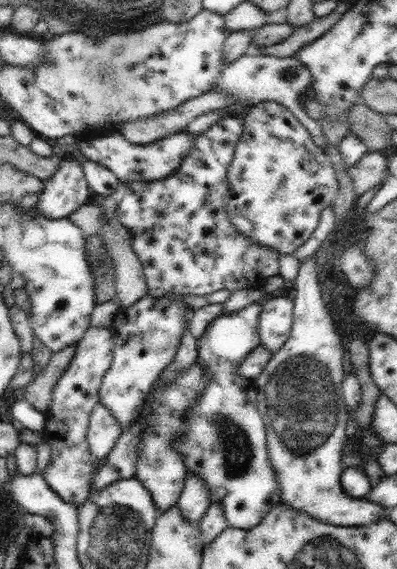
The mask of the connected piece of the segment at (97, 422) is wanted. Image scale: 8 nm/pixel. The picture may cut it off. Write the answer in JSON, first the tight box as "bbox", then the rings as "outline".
{"bbox":[87,402,123,462],"outline":[[[101,402],[93,406],[93,412],[89,414],[89,426],[87,426],[87,442],[93,458],[101,462],[111,448],[115,446],[117,438],[123,434],[117,418],[111,414],[107,406]]]}

